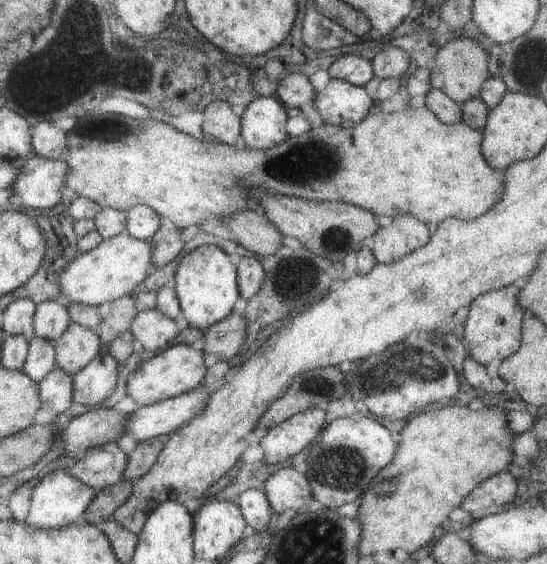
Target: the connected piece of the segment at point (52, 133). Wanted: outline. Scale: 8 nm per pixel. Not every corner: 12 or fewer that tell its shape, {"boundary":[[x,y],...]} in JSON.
{"boundary":[[53,122],[31,129],[35,156],[57,159],[67,149],[67,133]]}

